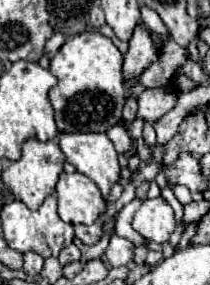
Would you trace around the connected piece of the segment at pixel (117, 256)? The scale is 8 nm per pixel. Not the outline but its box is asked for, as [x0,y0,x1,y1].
[104,234,134,266]

